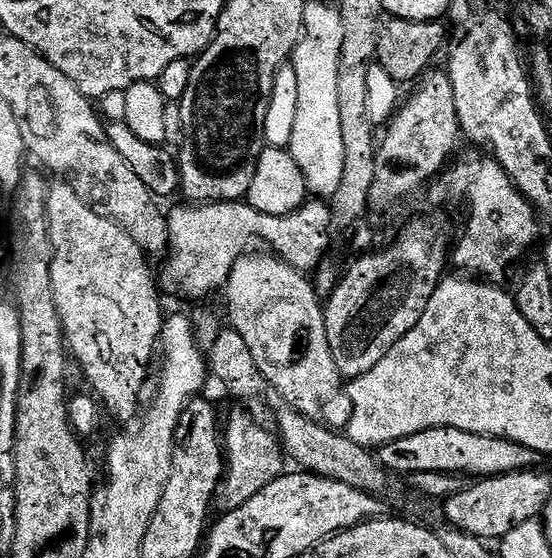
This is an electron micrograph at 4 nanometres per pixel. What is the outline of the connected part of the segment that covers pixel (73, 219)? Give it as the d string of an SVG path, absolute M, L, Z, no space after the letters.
M52 181L47 192L47 233L51 236L53 296L61 316L67 348L70 357L79 361L88 384L96 390L94 393L102 409L130 423L140 417L139 401L143 398L147 377L150 374L152 377L163 337L165 313L163 302L159 299L160 287L156 275L155 278L151 275L148 255L136 244L133 236L129 236L129 232L121 229L113 219L106 216L98 218L91 211L90 204L67 183L70 181L55 181L59 182Z

